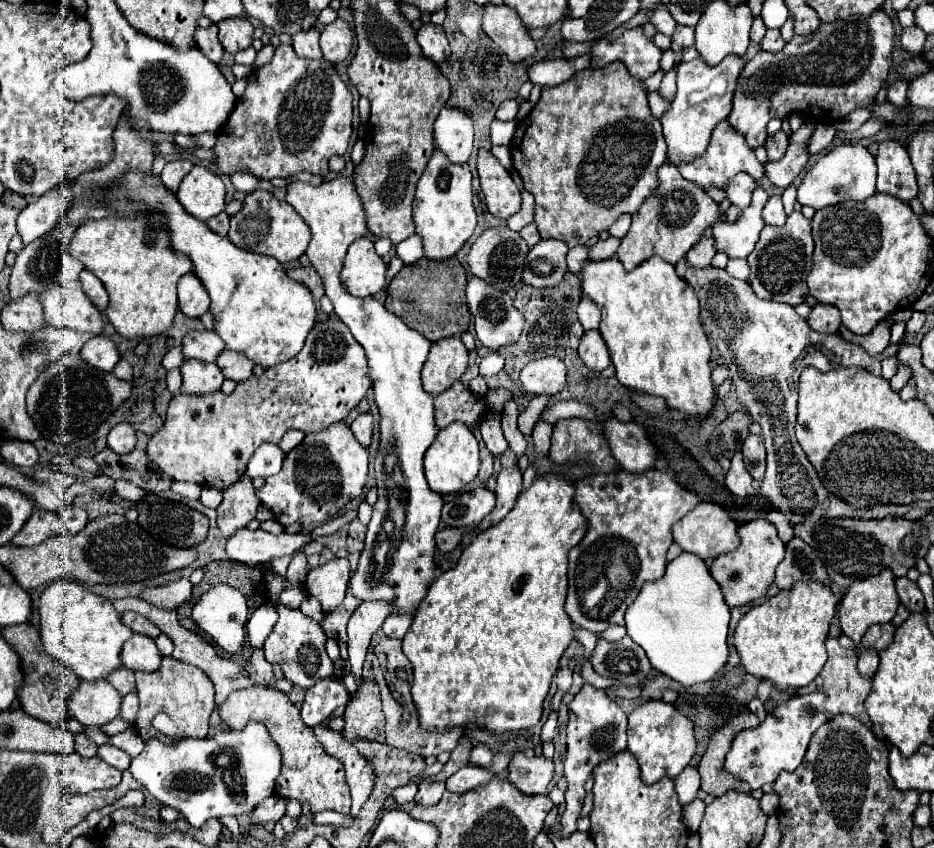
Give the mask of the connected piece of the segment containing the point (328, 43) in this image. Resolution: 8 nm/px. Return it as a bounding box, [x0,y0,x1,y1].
[321,19,355,63]

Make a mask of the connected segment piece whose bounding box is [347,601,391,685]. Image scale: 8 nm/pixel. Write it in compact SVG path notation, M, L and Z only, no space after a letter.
M361 603L357 611L351 615L347 633L349 633L349 665L357 679L357 685L361 683L361 667L367 655L367 647L371 645L373 635L381 629L385 617L391 613L391 605L387 603Z

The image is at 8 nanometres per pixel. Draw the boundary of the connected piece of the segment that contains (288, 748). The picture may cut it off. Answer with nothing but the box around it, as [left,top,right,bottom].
[219,685,351,813]

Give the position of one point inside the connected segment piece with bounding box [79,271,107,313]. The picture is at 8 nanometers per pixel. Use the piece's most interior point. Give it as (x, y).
(93, 288)

